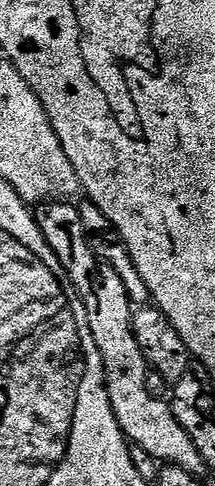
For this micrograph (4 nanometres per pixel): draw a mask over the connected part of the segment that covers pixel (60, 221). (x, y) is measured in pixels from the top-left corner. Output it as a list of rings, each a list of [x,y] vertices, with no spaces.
[[[47,202],[40,208],[43,209],[37,212],[37,219],[43,238],[55,251],[56,261],[83,299],[87,315],[93,318],[95,341],[103,351],[112,404],[120,418],[124,435],[128,441],[136,445],[139,443],[163,460],[185,459],[191,451],[196,451],[196,441],[192,433],[183,427],[176,409],[151,393],[151,384],[147,381],[149,356],[137,335],[137,316],[134,311],[131,313],[131,292],[122,274],[109,261],[99,261],[98,254],[91,249],[83,216],[71,202]]]

